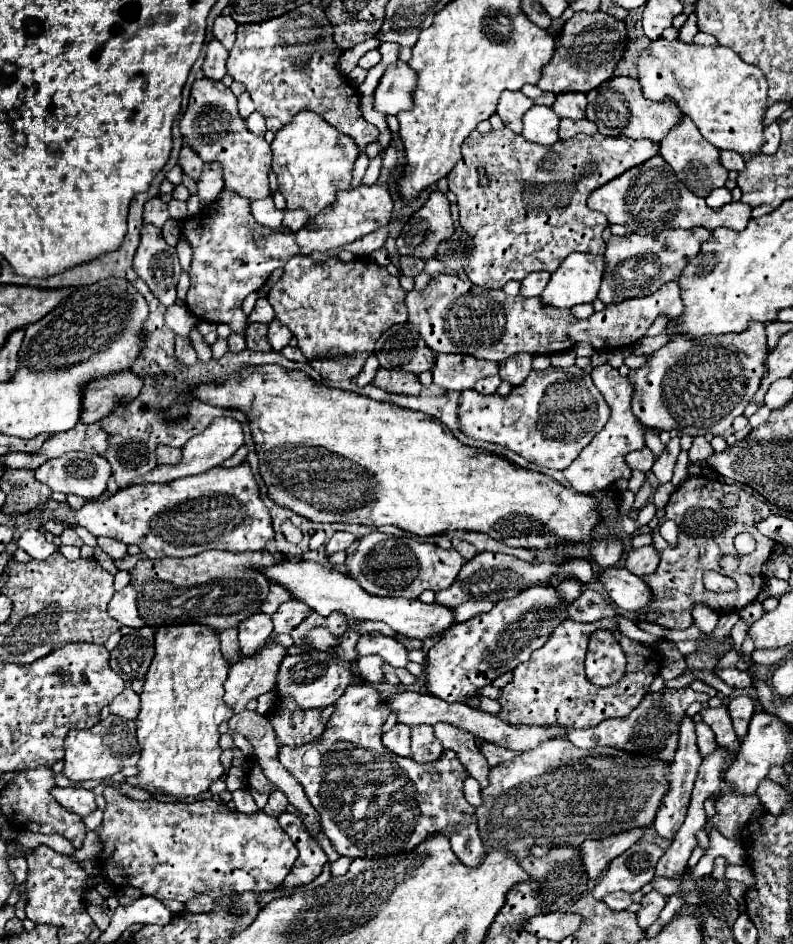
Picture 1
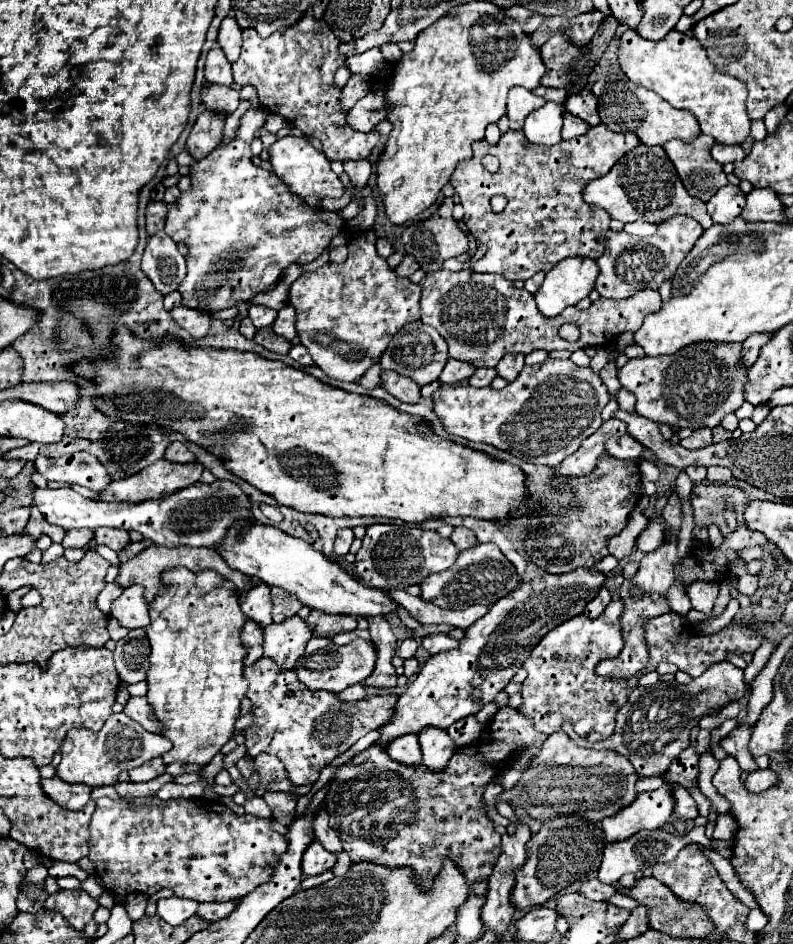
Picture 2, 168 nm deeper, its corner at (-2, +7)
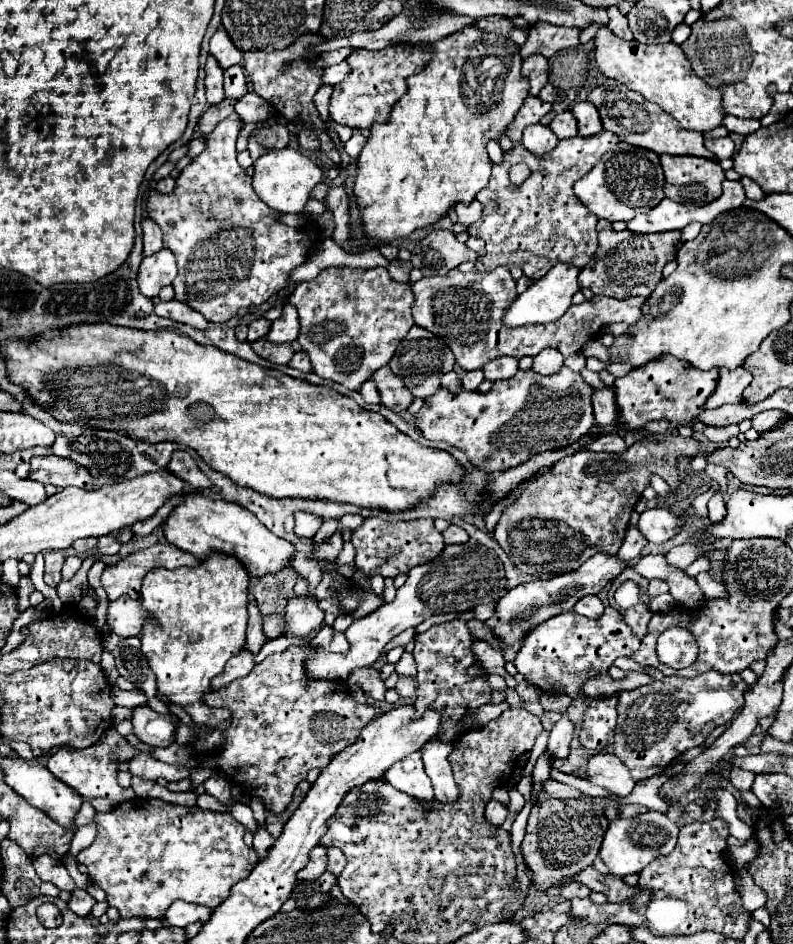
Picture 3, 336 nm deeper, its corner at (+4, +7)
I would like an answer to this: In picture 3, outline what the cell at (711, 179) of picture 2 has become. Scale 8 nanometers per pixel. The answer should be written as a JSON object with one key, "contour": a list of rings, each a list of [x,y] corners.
{"contour":[[[660,155],[660,165],[664,171],[664,193],[666,197],[684,205],[708,205],[722,193],[724,171],[718,161],[680,157],[680,155]]]}

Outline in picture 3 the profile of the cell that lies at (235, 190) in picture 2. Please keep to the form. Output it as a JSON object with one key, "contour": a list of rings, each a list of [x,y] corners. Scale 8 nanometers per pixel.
{"contour":[[[230,115],[224,119],[210,135],[208,147],[202,151],[194,163],[182,169],[176,179],[176,187],[172,195],[150,191],[148,199],[148,217],[156,221],[164,235],[164,247],[170,249],[178,263],[178,275],[174,279],[176,299],[190,305],[194,311],[202,313],[210,323],[226,323],[230,321],[238,309],[250,305],[266,303],[276,291],[280,291],[292,273],[294,267],[302,265],[314,247],[316,229],[314,223],[308,221],[310,229],[294,229],[276,219],[276,211],[270,211],[262,199],[252,189],[252,177],[236,161],[236,139],[242,131],[242,121],[238,115]]]}

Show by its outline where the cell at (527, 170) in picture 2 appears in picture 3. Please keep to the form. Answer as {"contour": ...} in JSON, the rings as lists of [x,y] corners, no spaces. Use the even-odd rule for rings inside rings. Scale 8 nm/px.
{"contour":[[[604,131],[598,137],[562,139],[546,159],[530,155],[530,151],[520,143],[514,145],[514,149],[504,155],[504,163],[494,165],[488,185],[476,195],[484,205],[484,213],[480,221],[470,225],[468,233],[486,243],[482,265],[486,269],[496,269],[498,265],[510,269],[518,265],[530,279],[544,277],[556,263],[570,263],[578,269],[586,267],[598,247],[598,219],[578,201],[572,185],[582,179],[618,141],[620,139],[610,131]],[[522,161],[532,169],[532,175],[518,187],[508,179],[508,171],[512,165]]]}

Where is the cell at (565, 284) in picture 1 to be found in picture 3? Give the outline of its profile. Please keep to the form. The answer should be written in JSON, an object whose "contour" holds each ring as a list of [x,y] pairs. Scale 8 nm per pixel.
{"contour":[[[566,263],[554,265],[542,279],[534,281],[522,295],[516,297],[516,301],[510,305],[510,309],[506,309],[502,323],[506,327],[522,327],[528,323],[548,323],[548,321],[560,319],[566,313],[566,309],[572,305],[572,295],[580,289],[576,279],[578,279],[576,267],[570,267]]]}

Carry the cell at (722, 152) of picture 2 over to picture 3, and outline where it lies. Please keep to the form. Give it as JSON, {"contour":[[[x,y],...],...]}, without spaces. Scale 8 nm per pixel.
{"contour":[[[730,137],[706,139],[704,145],[706,145],[706,149],[710,149],[710,151],[716,155],[718,161],[720,161],[720,159],[728,159],[728,157],[734,155],[734,141],[732,141]]]}

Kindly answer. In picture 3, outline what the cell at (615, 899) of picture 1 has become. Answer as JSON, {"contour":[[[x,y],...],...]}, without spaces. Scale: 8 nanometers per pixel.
{"contour":[[[566,881],[566,883],[562,883],[562,887],[560,887],[560,895],[564,897],[564,899],[576,899],[576,897],[588,897],[592,891],[586,887],[586,885],[582,885],[582,883],[574,883],[574,881]]]}

